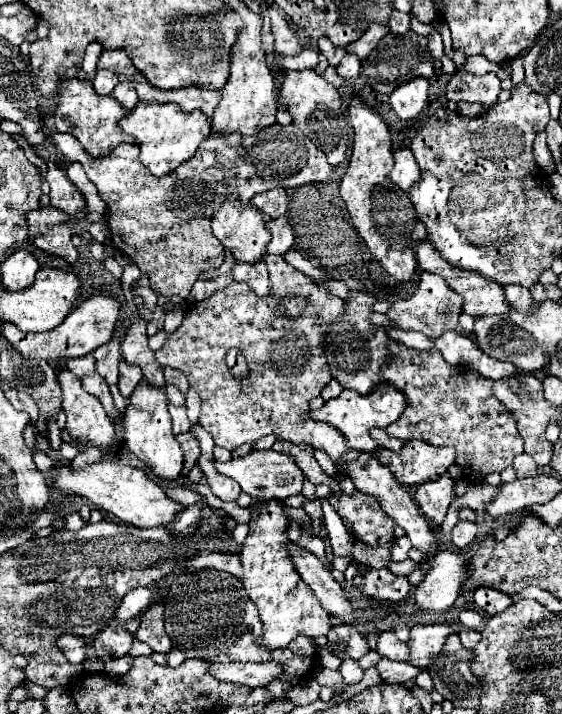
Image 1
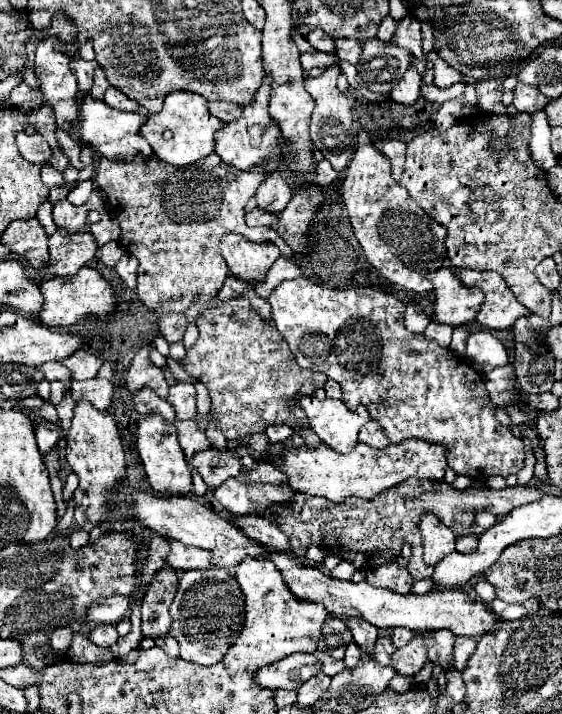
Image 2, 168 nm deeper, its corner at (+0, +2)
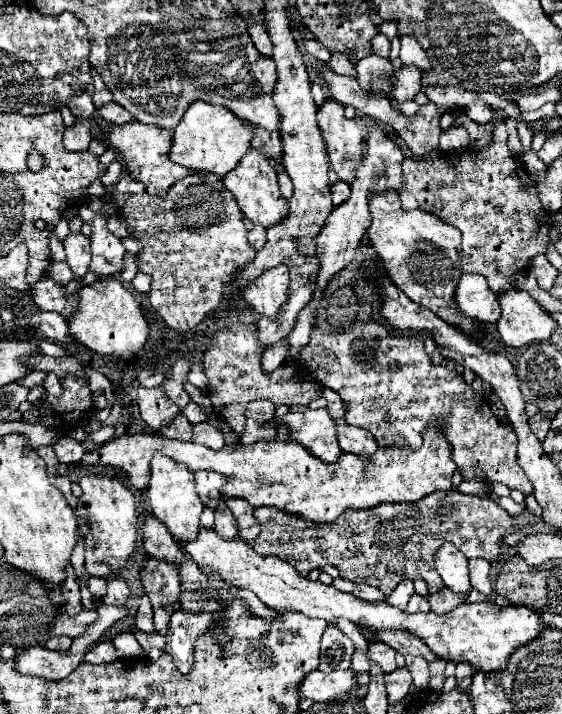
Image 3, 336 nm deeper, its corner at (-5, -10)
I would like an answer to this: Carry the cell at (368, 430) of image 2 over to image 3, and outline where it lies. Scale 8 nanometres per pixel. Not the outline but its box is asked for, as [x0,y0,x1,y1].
[338,422,378,458]

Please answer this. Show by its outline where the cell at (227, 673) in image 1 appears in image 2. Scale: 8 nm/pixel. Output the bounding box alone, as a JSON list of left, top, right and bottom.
[255,654,321,690]

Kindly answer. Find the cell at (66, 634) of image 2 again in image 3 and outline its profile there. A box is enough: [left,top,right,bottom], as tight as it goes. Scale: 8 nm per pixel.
[46,636,72,652]

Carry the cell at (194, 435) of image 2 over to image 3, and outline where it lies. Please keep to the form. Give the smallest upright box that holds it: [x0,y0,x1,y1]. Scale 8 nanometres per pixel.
[192,424,224,450]

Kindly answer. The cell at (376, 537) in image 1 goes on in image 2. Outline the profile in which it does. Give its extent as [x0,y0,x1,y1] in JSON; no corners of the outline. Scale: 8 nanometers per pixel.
[271,480,543,572]

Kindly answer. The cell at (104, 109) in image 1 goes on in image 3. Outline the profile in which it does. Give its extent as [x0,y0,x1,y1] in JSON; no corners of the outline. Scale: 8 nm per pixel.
[104,122,192,194]

